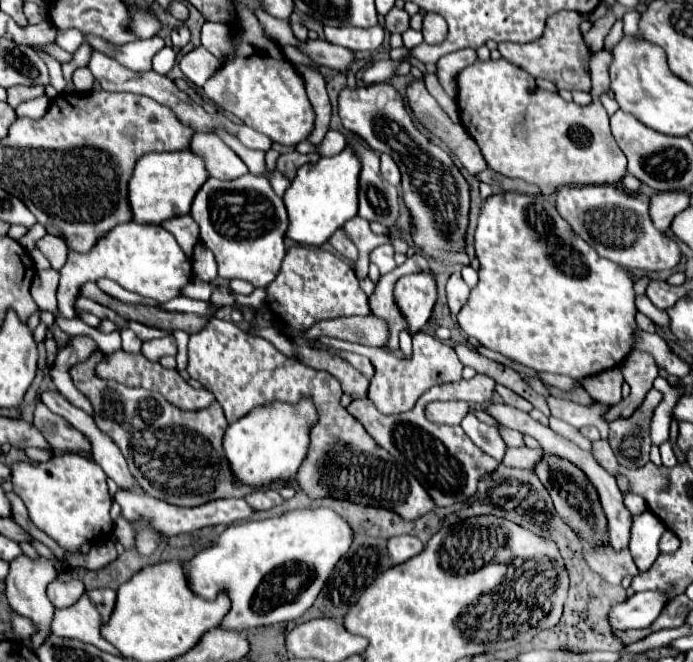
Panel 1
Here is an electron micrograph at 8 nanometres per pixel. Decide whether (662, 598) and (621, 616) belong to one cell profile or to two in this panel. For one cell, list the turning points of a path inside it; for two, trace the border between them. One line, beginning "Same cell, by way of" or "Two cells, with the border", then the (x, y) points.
Same cell, by way of (635, 616)

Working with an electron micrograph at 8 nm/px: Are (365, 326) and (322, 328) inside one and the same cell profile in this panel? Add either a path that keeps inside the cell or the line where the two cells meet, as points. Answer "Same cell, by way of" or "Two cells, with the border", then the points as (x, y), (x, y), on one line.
Same cell, by way of (344, 326)

